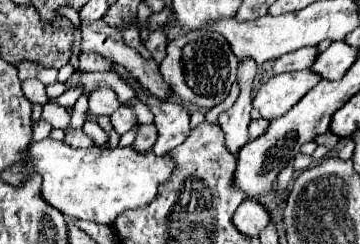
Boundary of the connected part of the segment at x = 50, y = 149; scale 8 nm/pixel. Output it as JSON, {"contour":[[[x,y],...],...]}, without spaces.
{"contour":[[[51,137],[43,141],[31,141],[27,147],[29,163],[31,167],[41,175],[41,197],[51,207],[59,209],[65,217],[73,219],[87,219],[103,225],[113,225],[115,217],[121,213],[121,209],[135,209],[143,207],[149,201],[153,201],[159,183],[167,181],[171,175],[171,169],[175,167],[171,163],[171,157],[155,157],[153,153],[135,153],[131,147],[87,147],[87,149],[71,149],[63,141],[53,141]]]}

